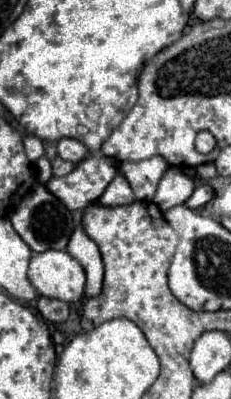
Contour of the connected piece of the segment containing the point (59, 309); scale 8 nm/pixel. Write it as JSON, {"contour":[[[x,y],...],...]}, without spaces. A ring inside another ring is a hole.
{"contour":[[[38,297],[38,311],[40,315],[50,321],[50,323],[62,323],[68,319],[70,305],[60,301],[60,299],[50,299],[50,297]]]}

